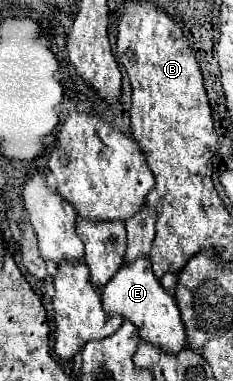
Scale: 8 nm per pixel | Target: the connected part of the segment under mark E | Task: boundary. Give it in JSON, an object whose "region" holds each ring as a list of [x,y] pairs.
{"region":[[[139,257],[135,263],[125,263],[113,275],[113,279],[103,287],[101,301],[103,301],[103,309],[109,317],[119,315],[125,321],[131,321],[139,329],[141,341],[157,345],[165,353],[177,353],[187,345],[177,301],[173,295],[169,295],[161,287],[157,277],[153,275],[149,257]]]}

